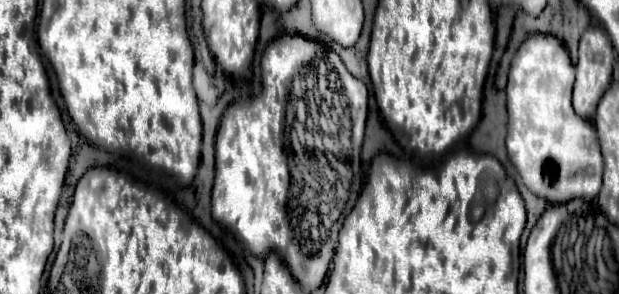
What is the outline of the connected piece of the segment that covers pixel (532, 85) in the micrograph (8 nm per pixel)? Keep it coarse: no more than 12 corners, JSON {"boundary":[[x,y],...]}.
{"boundary":[[530,34],[508,72],[506,150],[528,190],[592,200],[602,154],[574,64]]}

